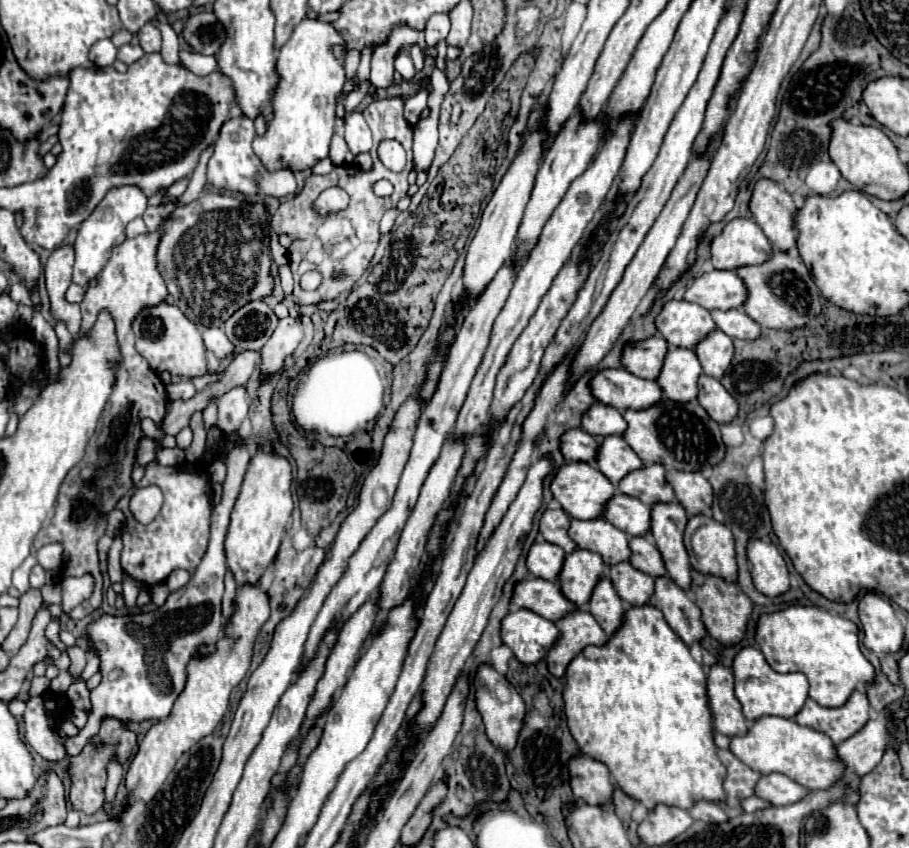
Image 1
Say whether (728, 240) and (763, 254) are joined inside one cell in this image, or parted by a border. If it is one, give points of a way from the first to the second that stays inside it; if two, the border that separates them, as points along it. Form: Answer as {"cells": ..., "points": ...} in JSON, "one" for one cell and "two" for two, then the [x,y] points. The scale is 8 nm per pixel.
{"cells":"one","points":[[743,249]]}

